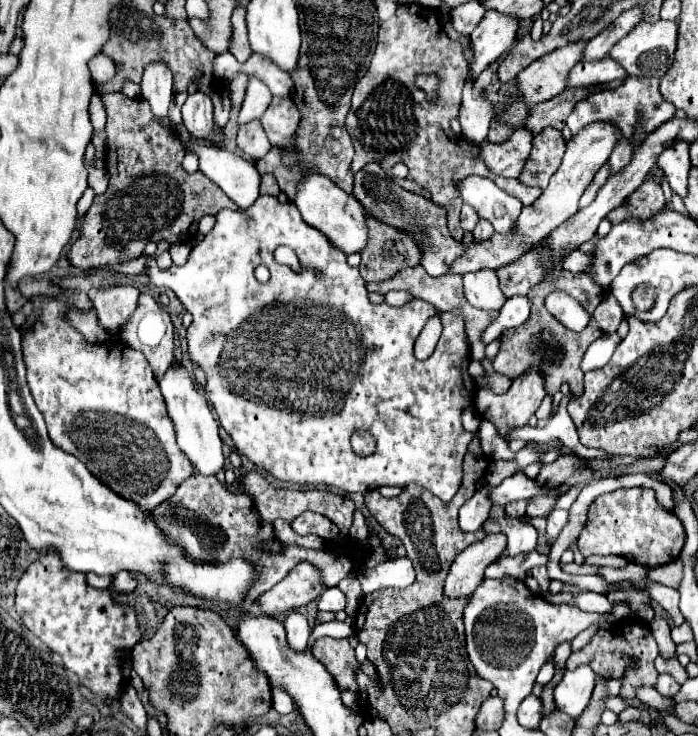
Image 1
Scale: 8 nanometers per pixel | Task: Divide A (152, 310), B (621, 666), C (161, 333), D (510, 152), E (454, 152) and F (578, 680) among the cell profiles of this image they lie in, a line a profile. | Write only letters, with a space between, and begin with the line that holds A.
A C
B
D
E
F

